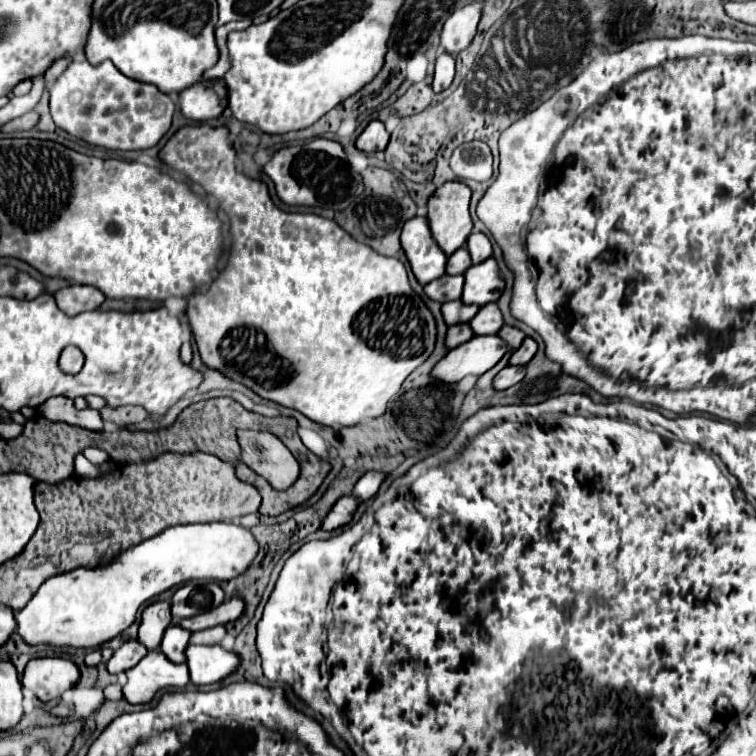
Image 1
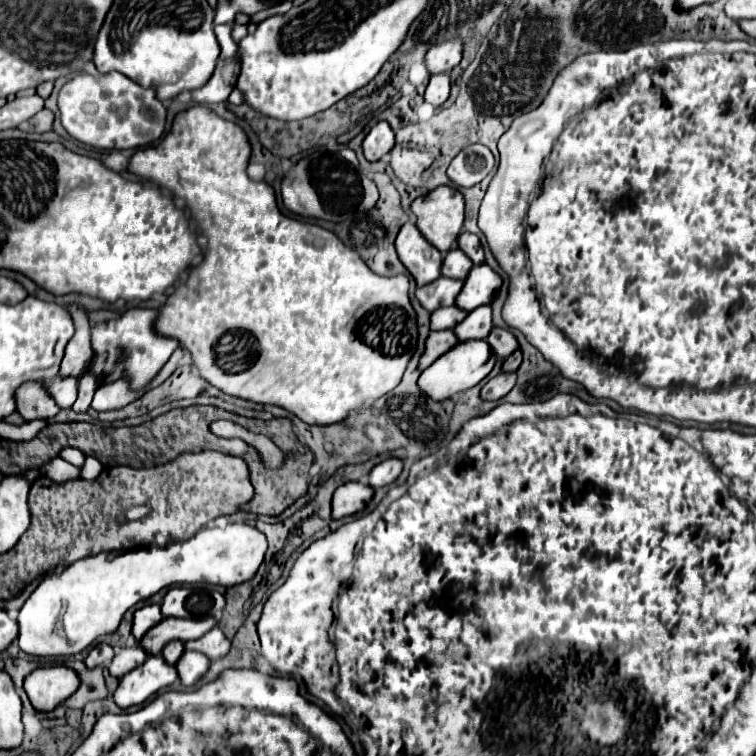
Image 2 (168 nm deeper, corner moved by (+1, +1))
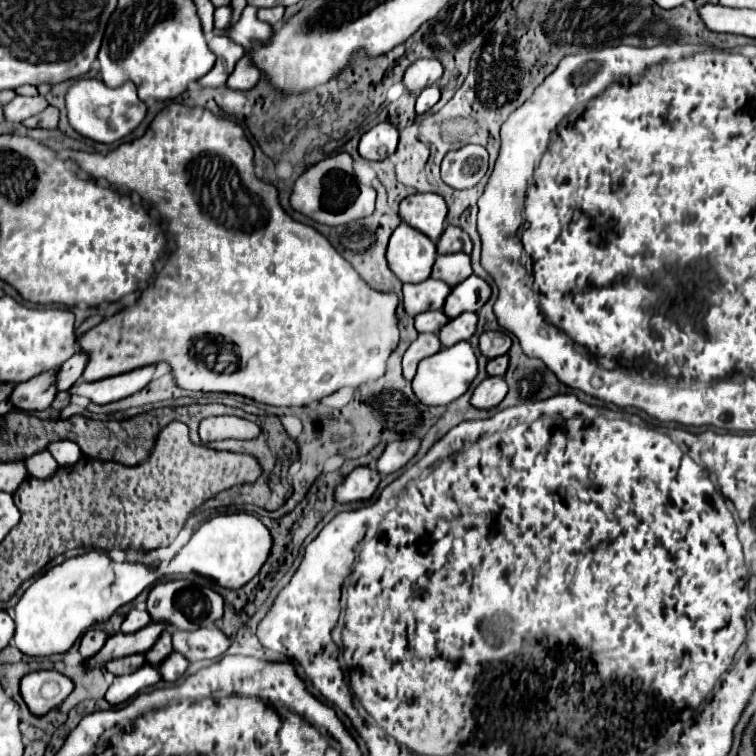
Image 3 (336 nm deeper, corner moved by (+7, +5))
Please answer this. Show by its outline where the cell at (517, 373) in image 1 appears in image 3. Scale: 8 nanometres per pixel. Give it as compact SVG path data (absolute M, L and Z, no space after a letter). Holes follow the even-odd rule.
M488 376L474 390L470 404L480 410L490 410L490 408L496 408L504 400L506 392L508 392L508 386L506 386L504 378Z

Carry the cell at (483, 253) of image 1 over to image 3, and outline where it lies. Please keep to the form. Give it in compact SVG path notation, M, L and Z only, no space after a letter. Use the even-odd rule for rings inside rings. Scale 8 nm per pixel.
M448 226L440 240L436 242L436 252L438 254L452 254L452 252L464 252L470 254L472 252L472 240L468 238L468 234L456 226Z

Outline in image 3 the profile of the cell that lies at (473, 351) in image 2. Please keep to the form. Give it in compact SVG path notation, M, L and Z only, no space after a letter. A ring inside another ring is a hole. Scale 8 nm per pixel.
M460 342L456 346L442 348L434 356L420 362L418 372L412 380L412 390L414 390L416 398L426 406L446 406L468 390L468 386L476 378L476 374L478 374L478 364L476 364L474 350L468 342Z

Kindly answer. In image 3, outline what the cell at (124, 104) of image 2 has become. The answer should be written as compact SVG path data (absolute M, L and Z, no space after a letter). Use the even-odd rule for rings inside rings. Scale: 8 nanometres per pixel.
M80 78L66 94L66 108L68 120L76 132L96 142L112 144L124 136L128 136L146 116L146 104L138 98L136 86L126 82L120 88L108 88L102 80Z

